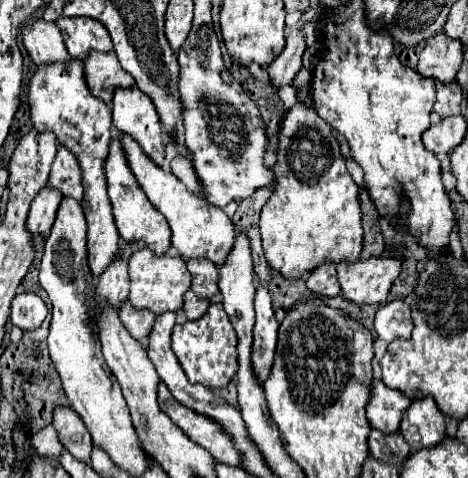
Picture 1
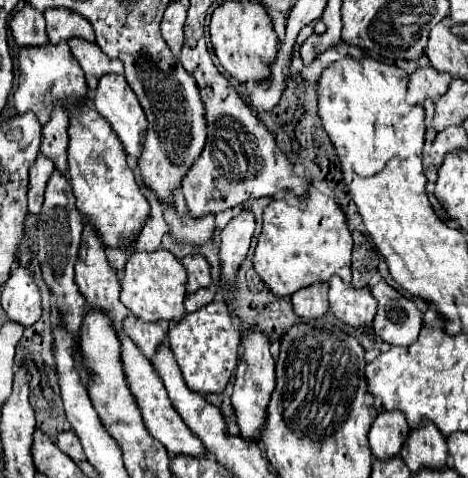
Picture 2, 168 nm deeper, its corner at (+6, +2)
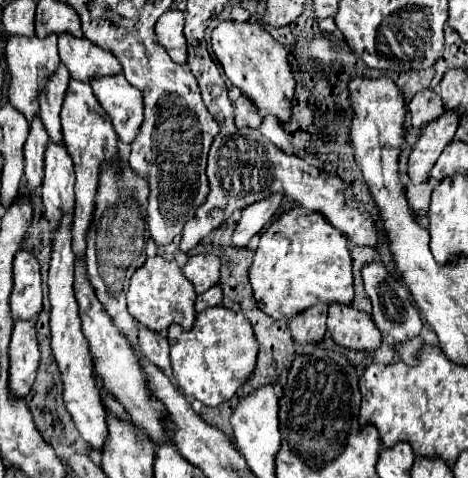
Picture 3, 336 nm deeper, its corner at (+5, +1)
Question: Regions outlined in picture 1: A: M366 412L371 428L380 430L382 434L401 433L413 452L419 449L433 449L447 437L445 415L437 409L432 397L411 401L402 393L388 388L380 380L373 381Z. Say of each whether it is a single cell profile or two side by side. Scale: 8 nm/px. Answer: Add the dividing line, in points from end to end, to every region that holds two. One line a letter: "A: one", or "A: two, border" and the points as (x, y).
A: two, border (411, 401), (403, 412), (399, 431)

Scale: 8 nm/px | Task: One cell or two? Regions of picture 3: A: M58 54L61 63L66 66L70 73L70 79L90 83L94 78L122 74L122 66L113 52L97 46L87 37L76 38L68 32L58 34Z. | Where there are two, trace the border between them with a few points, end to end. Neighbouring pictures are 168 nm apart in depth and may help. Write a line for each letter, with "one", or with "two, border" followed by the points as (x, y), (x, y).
A: one

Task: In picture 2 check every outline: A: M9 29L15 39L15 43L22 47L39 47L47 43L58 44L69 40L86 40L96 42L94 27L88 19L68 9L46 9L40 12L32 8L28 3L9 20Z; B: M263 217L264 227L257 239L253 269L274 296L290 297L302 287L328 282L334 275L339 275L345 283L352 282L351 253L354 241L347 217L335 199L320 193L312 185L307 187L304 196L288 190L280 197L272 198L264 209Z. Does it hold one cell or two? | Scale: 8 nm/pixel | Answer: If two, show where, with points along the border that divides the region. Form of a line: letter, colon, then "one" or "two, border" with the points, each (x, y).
A: two, border (43, 12), (45, 32), (49, 41)
B: one

